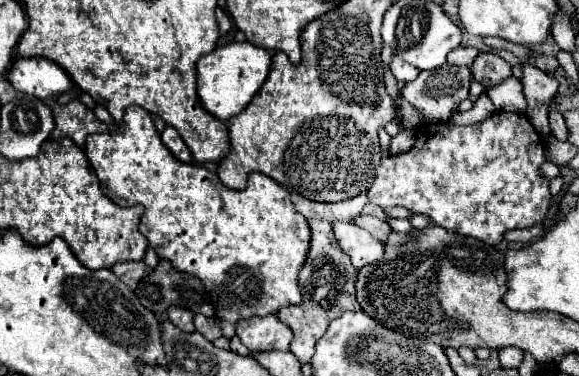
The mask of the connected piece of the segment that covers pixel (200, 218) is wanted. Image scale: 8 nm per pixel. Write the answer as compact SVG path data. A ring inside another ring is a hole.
M140 106L128 108L124 114L124 126L116 132L90 134L86 138L86 156L106 190L106 196L118 206L142 204L144 216L140 220L140 232L148 238L150 246L156 246L160 258L166 258L180 272L198 276L214 304L216 322L226 338L236 334L236 322L252 316L270 316L284 306L300 304L302 292L298 286L300 270L306 264L310 252L310 226L306 218L294 208L290 192L266 174L250 174L250 182L244 190L226 188L220 178L200 164L184 164L168 152L162 144L152 118Z

